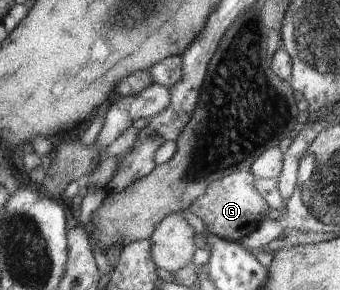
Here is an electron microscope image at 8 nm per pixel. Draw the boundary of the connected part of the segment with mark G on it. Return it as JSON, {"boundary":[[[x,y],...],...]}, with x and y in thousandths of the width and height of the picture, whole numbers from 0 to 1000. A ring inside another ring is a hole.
{"boundary":[[[732,583],[688,590],[615,631],[603,666],[571,686],[550,724],[579,755],[591,755],[600,783],[609,783],[626,810],[653,821],[668,845],[697,834],[762,779],[782,755],[785,728],[794,721],[779,686],[756,666],[750,621],[753,610]]]}

